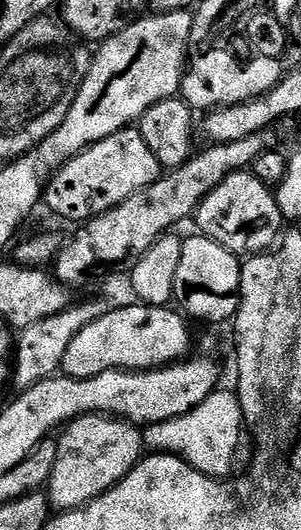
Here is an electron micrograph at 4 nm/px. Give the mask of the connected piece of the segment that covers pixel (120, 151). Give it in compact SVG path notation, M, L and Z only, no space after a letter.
M128 126L101 142L91 144L83 152L78 152L54 173L45 189L45 208L47 204L48 210L63 220L79 220L78 222L93 220L96 216L113 210L113 206L121 206L125 198L145 190L145 186L158 182L160 175L161 165L157 162L153 150L149 150L145 138L141 138L138 127Z

